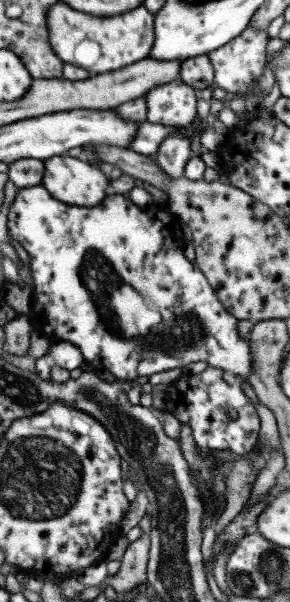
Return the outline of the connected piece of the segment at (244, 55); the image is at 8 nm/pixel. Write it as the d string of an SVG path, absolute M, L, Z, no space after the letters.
M249 26L240 36L209 52L207 55L215 70L213 87L223 88L227 93L238 93L241 96L243 92L250 91L264 70L266 43L269 39L266 31Z

